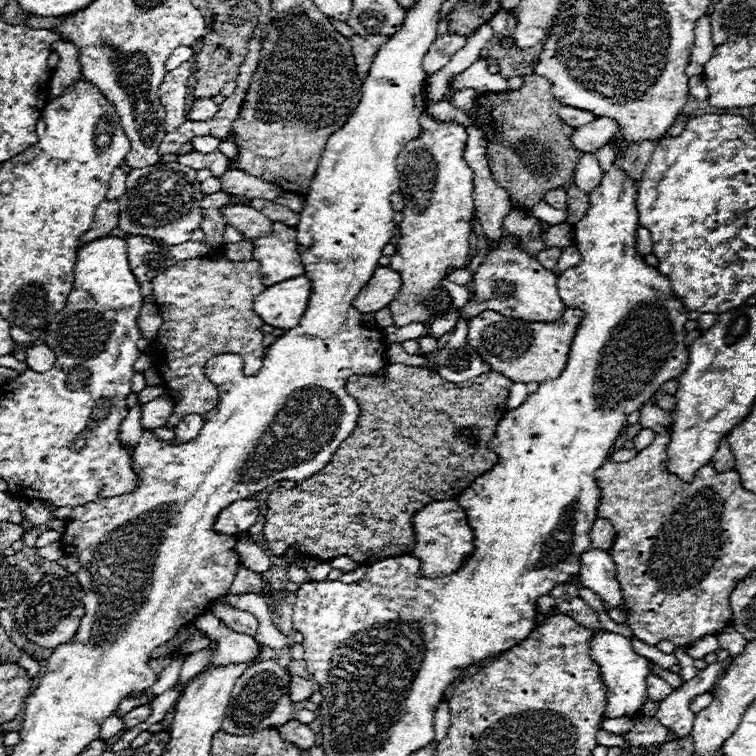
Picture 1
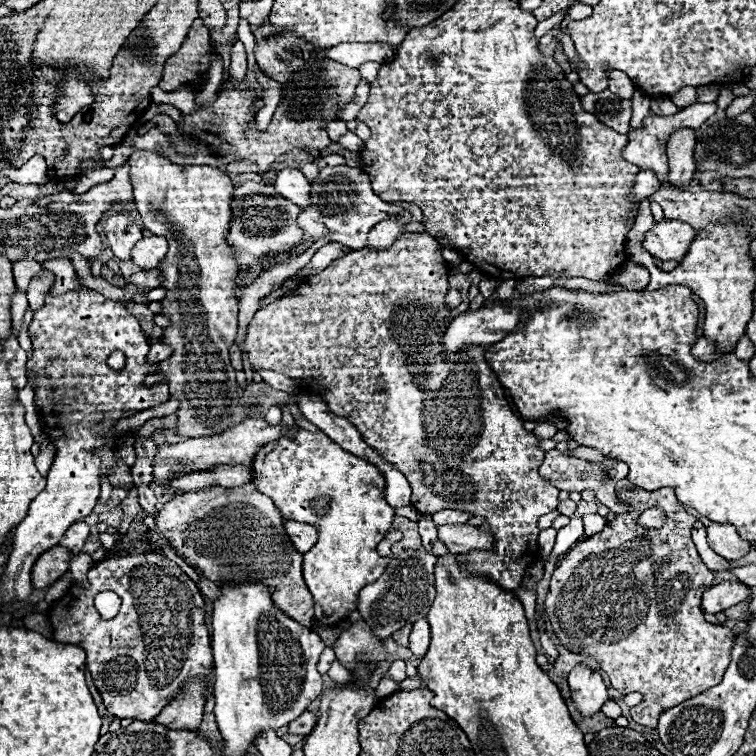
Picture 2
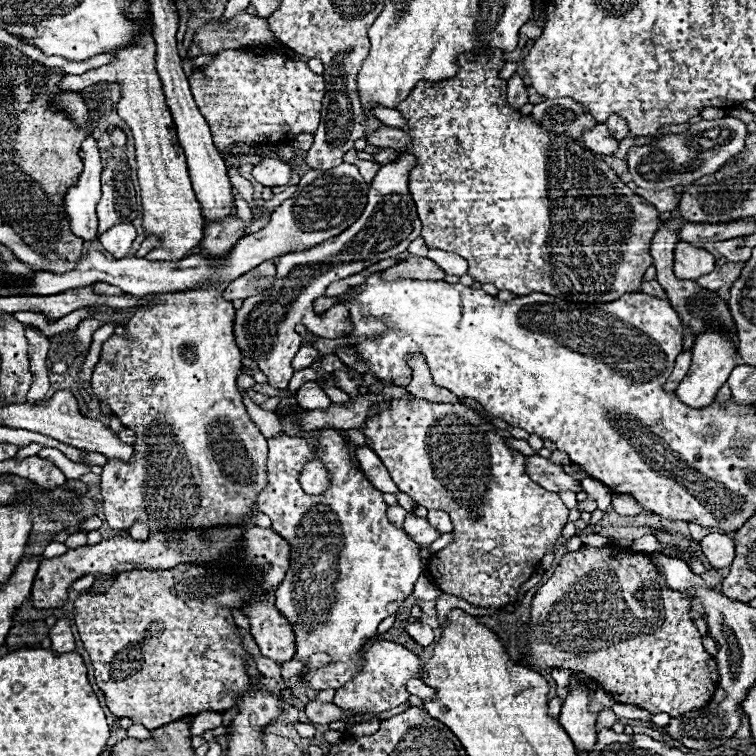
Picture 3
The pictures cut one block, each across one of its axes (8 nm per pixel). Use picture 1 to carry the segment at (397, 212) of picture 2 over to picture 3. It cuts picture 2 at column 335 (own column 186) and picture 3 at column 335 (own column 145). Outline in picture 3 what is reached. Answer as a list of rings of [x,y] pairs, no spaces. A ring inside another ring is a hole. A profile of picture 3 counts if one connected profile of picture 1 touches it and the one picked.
[[[340,164],[338,168],[318,172],[310,170],[300,178],[300,186],[294,192],[292,198],[284,200],[274,212],[272,220],[266,228],[244,236],[230,248],[230,252],[224,258],[208,258],[204,254],[192,254],[186,260],[180,262],[150,262],[146,258],[124,258],[124,260],[108,260],[100,252],[88,252],[84,260],[76,264],[74,270],[66,274],[52,274],[52,272],[34,272],[30,292],[40,296],[50,296],[74,288],[92,286],[96,282],[106,282],[112,286],[118,286],[126,294],[132,296],[148,296],[148,294],[166,294],[166,292],[186,292],[208,284],[230,284],[230,280],[236,280],[238,276],[250,272],[250,268],[256,268],[258,264],[288,254],[296,250],[310,250],[312,246],[318,246],[340,232],[344,232],[358,216],[362,214],[362,208],[366,206],[366,192],[368,182],[360,176],[358,168],[354,164]]]

